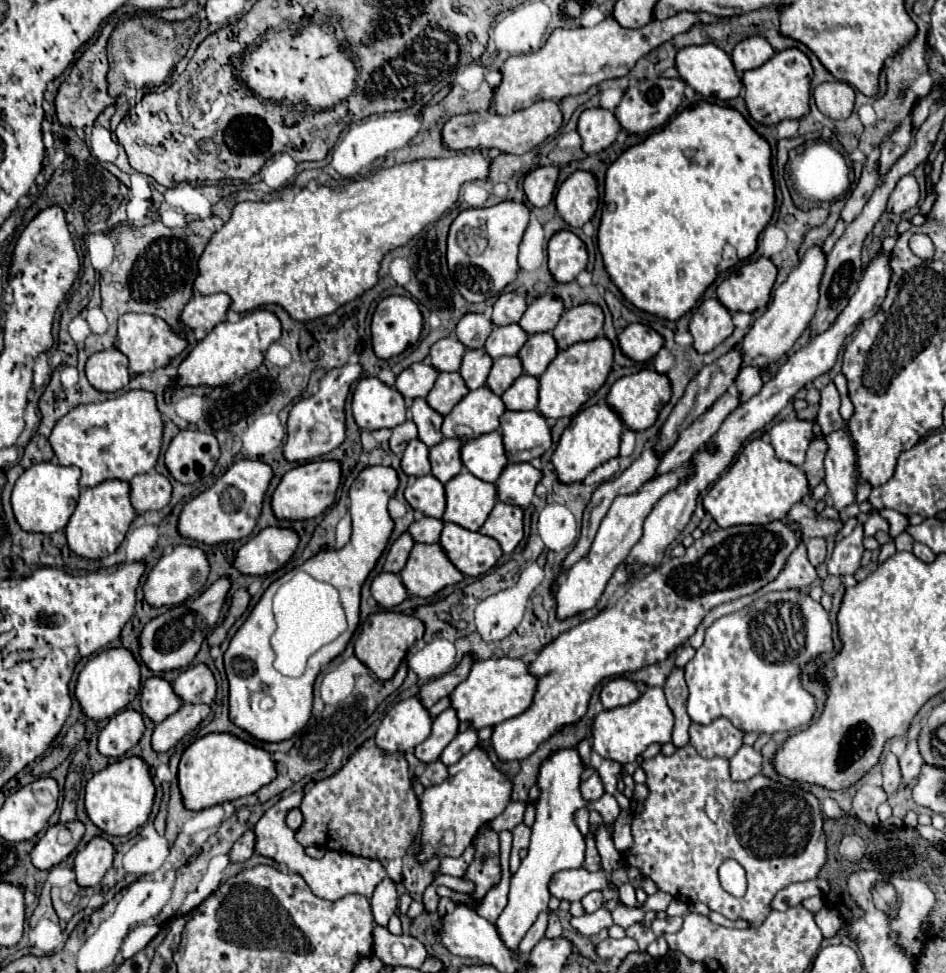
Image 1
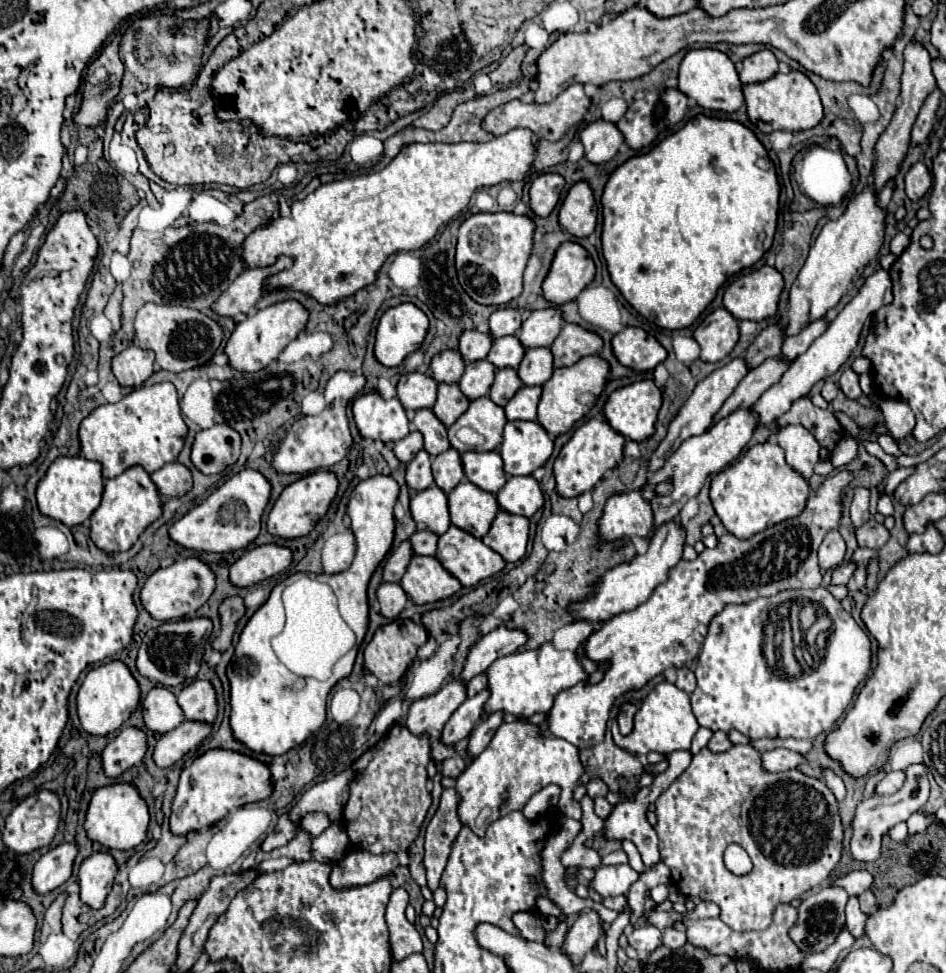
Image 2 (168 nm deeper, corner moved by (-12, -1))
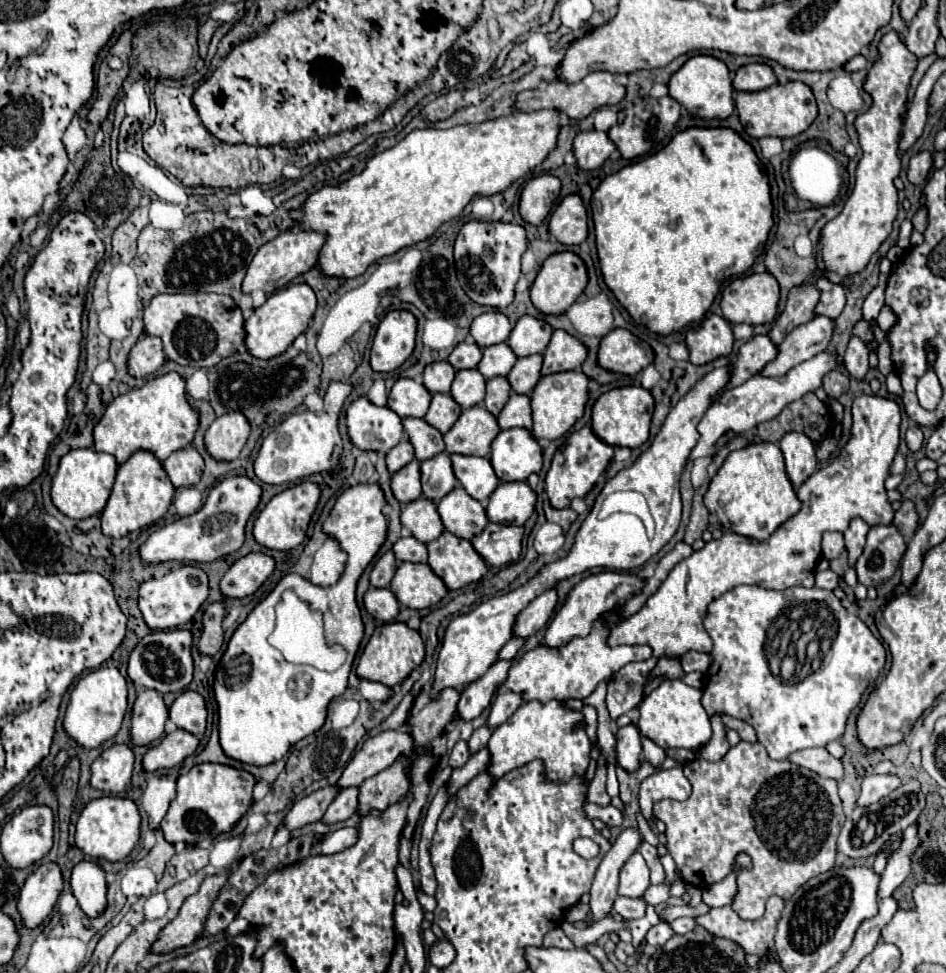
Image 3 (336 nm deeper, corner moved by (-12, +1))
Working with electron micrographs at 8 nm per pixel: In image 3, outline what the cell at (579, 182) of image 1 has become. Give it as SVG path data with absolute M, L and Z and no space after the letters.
M566 196L550 216L550 234L564 246L578 246L588 236L588 214L580 196Z

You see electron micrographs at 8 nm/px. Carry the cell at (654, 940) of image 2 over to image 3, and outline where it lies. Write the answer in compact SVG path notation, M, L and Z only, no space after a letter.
M660 922L660 924L654 926L652 930L648 930L646 940L648 940L648 944L652 944L652 946L664 946L672 936L674 936L672 926L670 926L668 922Z

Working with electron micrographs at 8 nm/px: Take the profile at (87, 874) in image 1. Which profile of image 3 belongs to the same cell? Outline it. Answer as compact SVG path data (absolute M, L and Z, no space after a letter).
M82 860L72 870L72 894L88 918L96 918L106 908L106 874L90 860Z

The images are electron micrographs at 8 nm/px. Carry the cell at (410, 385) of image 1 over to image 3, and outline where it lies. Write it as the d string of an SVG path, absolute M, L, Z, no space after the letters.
M400 378L390 390L386 406L394 410L400 418L408 418L408 416L424 418L424 414L428 412L430 400L432 400L432 394L422 384L410 378Z

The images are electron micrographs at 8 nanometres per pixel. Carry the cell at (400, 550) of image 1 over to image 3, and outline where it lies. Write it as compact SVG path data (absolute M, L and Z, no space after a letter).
M390 550L384 552L378 558L378 562L374 564L372 572L370 572L370 586L374 586L374 588L388 588L392 576L396 572L396 566L398 566L398 562L396 562L396 558L392 558L392 552Z

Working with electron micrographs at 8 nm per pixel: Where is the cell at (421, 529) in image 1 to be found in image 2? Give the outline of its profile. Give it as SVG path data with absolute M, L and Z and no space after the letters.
M424 528L424 530L418 530L416 534L412 534L410 542L412 542L414 554L434 556L436 548L438 548L438 534L434 534L434 532L430 532L430 530Z

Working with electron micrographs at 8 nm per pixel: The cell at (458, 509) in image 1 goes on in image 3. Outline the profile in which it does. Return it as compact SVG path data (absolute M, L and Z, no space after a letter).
M456 486L438 502L438 514L444 530L464 540L474 538L488 524L482 504L468 496L462 486Z

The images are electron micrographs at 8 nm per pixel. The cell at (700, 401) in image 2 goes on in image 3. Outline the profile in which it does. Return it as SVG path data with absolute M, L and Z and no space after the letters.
M758 334L752 340L748 340L740 348L738 360L732 364L736 366L736 374L732 374L732 386L736 386L736 382L744 382L744 378L752 378L756 370L762 370L776 356L778 344L774 344L768 334Z

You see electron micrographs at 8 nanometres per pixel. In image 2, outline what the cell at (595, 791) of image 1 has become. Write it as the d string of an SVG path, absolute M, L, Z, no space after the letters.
M596 796L596 798L594 798L594 812L596 812L600 818L606 818L606 816L612 812L612 804L610 804L606 798Z

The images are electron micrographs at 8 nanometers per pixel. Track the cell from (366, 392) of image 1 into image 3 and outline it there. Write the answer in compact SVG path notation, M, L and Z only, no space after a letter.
M358 398L348 406L348 410L346 410L346 428L348 428L350 442L360 450L388 452L390 448L394 448L404 438L400 416L396 412L388 410L388 406L372 404L368 398Z

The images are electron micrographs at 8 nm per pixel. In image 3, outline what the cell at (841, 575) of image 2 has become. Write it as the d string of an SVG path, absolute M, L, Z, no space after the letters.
M832 570L816 572L816 586L826 588L826 590L834 590L838 586L838 574Z

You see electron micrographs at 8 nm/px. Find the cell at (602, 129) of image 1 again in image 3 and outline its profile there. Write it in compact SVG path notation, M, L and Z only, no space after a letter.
M588 130L588 132L580 132L574 138L574 156L576 156L576 164L580 170L596 170L600 168L606 158L616 150L616 146L612 144L612 140L608 138L606 132L598 132L598 130Z

